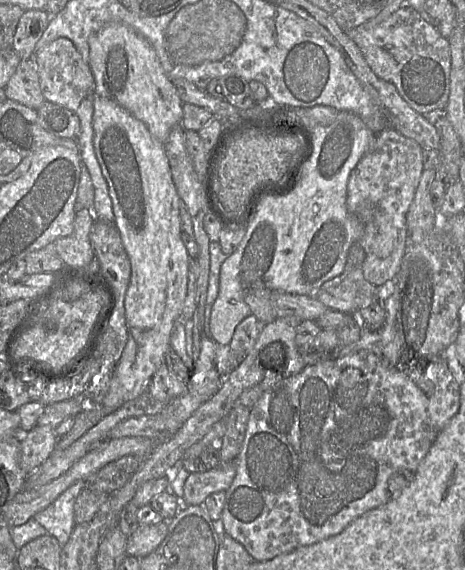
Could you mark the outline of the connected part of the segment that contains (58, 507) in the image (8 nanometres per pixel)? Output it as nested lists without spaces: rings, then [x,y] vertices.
[[[86,481],[76,482],[52,504],[33,517],[61,545],[70,539],[75,528],[74,504],[79,494],[85,489]]]

